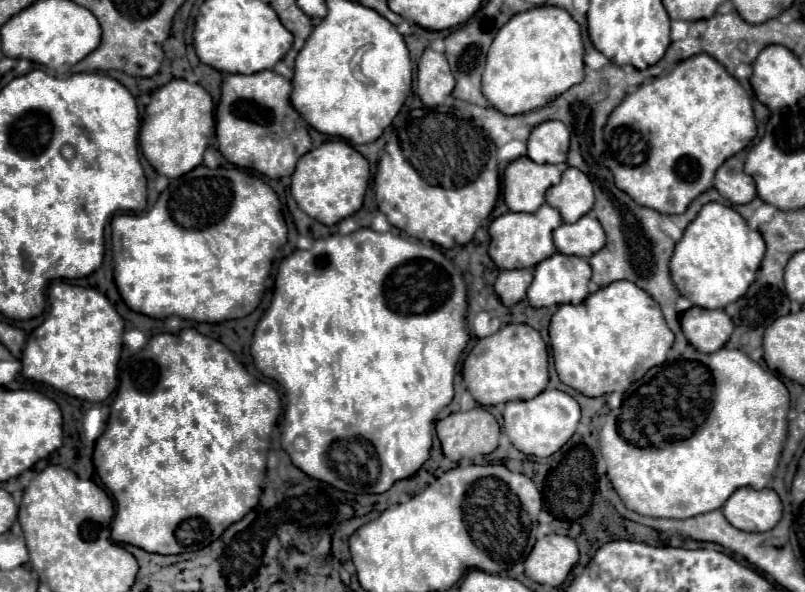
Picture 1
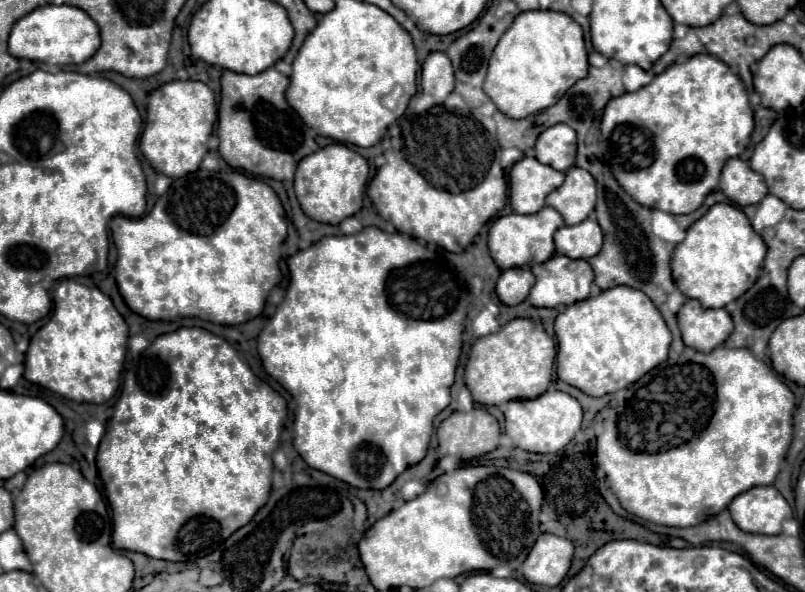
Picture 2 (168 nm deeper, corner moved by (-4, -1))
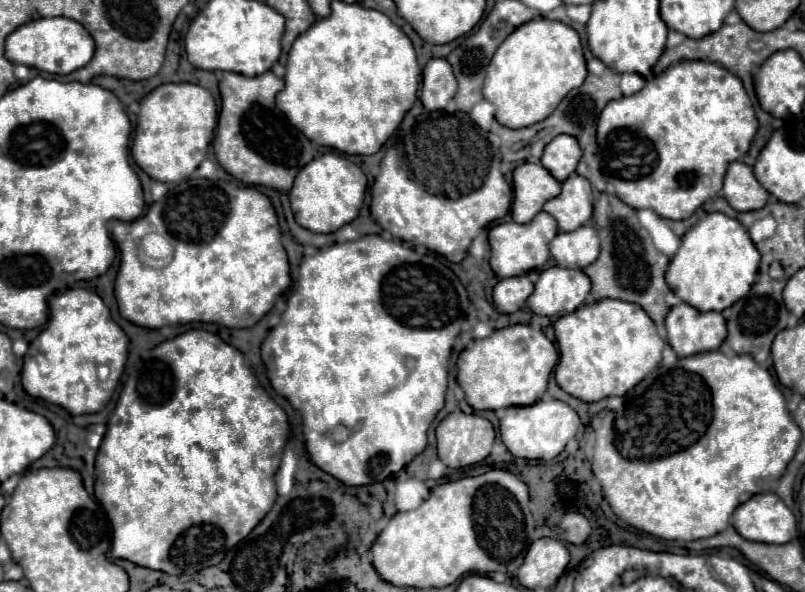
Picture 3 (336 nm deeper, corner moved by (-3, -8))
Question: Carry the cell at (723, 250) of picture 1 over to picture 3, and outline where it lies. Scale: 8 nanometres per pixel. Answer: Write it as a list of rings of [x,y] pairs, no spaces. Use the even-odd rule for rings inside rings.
[[[711,212],[681,238],[681,246],[667,270],[667,284],[683,302],[697,310],[723,312],[749,294],[759,260],[761,256],[743,224],[721,212]]]

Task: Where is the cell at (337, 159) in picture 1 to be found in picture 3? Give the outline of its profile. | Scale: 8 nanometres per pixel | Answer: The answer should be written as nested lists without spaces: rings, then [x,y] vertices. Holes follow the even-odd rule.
[[[337,152],[321,154],[313,158],[307,166],[303,166],[303,170],[299,170],[295,184],[289,192],[295,220],[311,232],[337,232],[341,226],[357,218],[365,198],[365,188],[367,176],[357,164],[349,162],[347,157]]]

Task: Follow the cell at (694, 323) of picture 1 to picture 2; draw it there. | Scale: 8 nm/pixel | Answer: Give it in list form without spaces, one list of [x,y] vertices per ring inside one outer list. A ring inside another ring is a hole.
[[[688,299],[676,317],[684,345],[702,353],[722,345],[734,329],[726,309],[702,309],[696,299]]]

